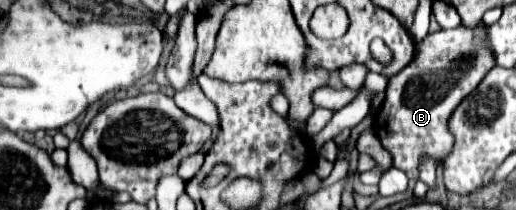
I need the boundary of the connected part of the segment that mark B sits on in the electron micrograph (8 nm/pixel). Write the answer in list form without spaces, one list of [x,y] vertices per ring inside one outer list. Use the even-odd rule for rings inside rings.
[[[479,23],[471,33],[461,25],[451,31],[431,33],[417,43],[419,57],[391,77],[385,101],[373,117],[373,131],[391,153],[393,167],[401,169],[413,181],[419,179],[423,157],[431,157],[441,163],[451,153],[455,139],[449,131],[449,119],[455,107],[475,91],[493,67],[491,53],[483,53],[483,41],[475,37],[479,29],[483,29],[483,23]]]

